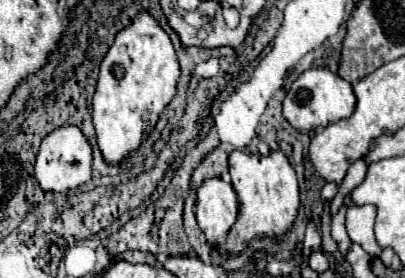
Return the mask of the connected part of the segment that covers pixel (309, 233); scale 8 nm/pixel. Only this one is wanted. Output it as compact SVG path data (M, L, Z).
M309 221L307 231L305 231L305 241L303 241L303 251L305 251L305 253L311 253L311 251L317 251L317 249L319 249L319 231L317 231L317 227Z

